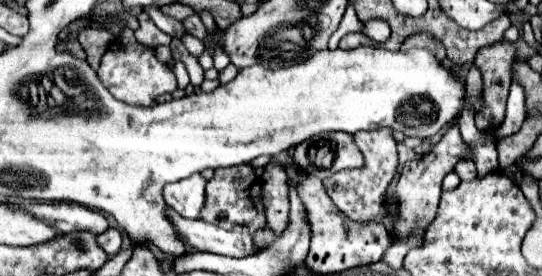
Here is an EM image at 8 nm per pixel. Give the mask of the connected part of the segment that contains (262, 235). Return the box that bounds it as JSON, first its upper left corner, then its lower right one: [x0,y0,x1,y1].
[254,225,276,249]

